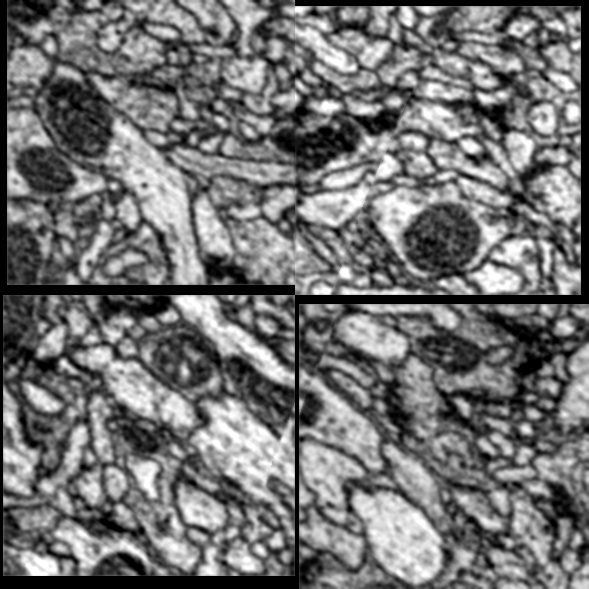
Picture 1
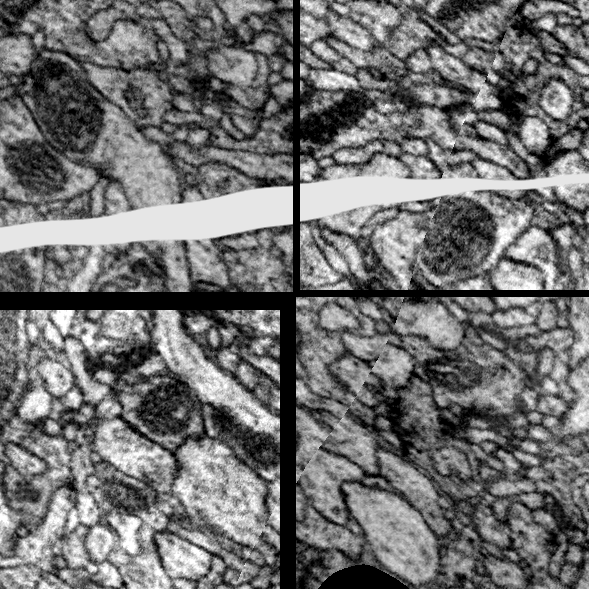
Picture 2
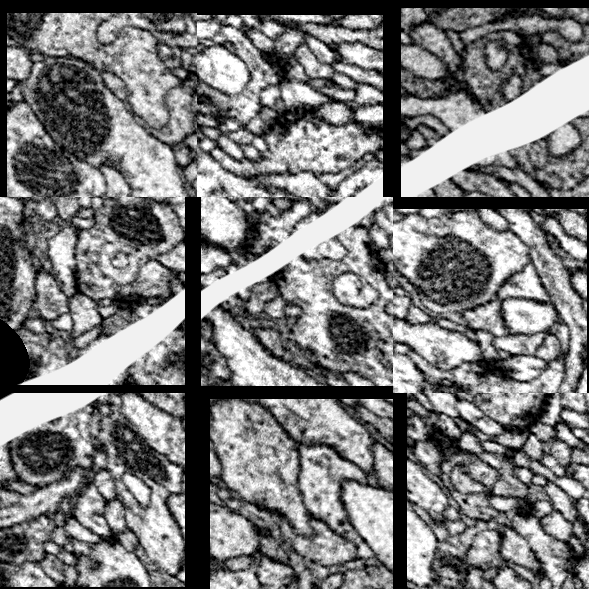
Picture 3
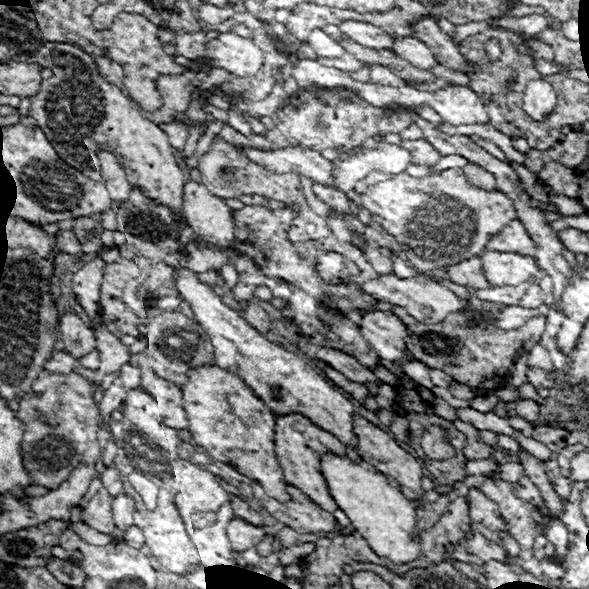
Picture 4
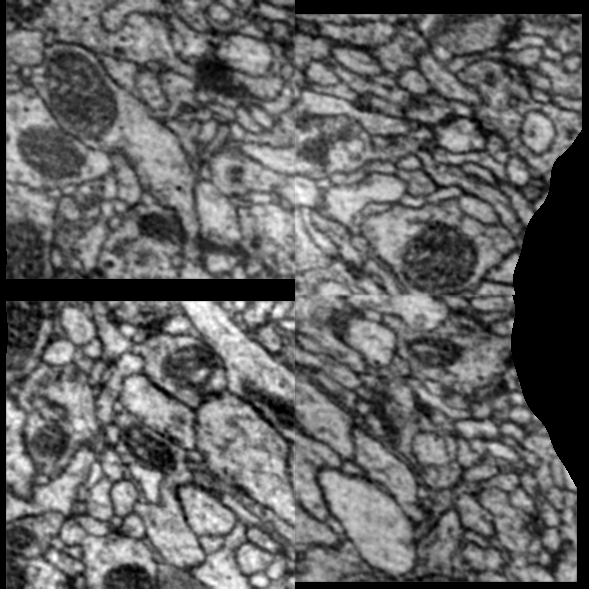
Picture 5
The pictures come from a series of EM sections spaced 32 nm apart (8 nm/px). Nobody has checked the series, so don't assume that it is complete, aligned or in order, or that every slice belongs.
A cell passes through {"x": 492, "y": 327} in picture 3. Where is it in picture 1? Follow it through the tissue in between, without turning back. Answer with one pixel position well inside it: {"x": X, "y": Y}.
{"x": 456, "y": 286}

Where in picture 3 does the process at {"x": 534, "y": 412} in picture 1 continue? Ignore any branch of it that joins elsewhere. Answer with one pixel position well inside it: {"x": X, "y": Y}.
{"x": 558, "y": 449}

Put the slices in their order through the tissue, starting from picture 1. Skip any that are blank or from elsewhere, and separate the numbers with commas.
1, 2, 5, 4, 3

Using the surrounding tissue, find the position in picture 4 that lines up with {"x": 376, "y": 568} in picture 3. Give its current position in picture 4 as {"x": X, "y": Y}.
{"x": 353, "y": 537}

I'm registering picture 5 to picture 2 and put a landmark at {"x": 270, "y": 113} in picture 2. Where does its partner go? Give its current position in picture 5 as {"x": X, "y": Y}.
{"x": 284, "y": 104}

